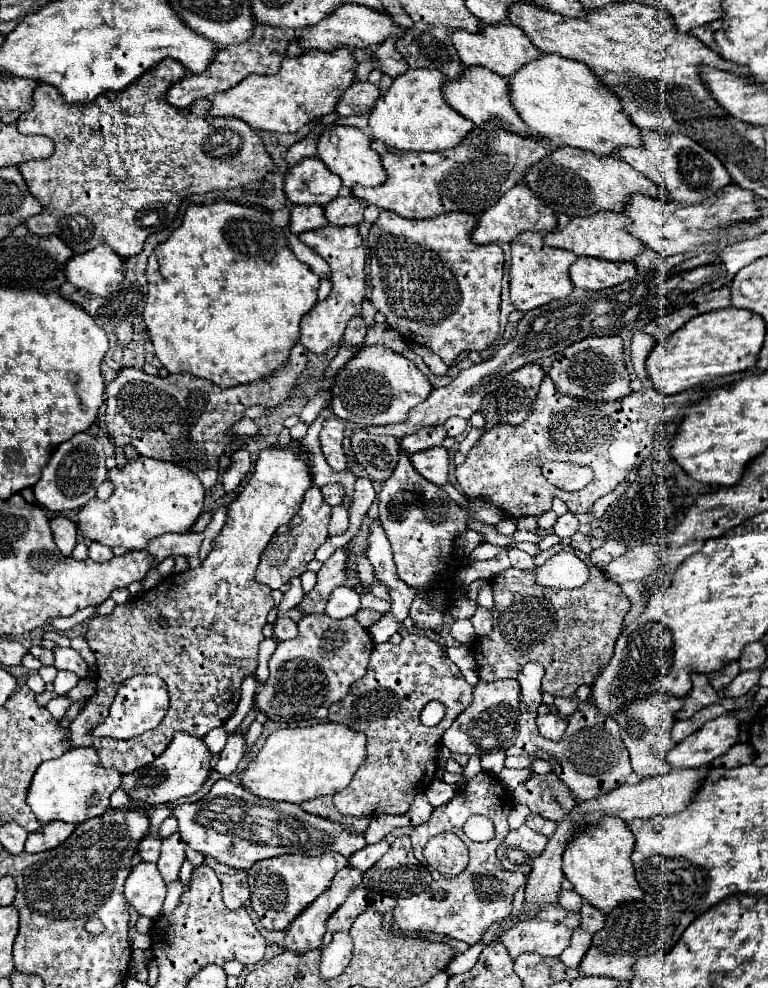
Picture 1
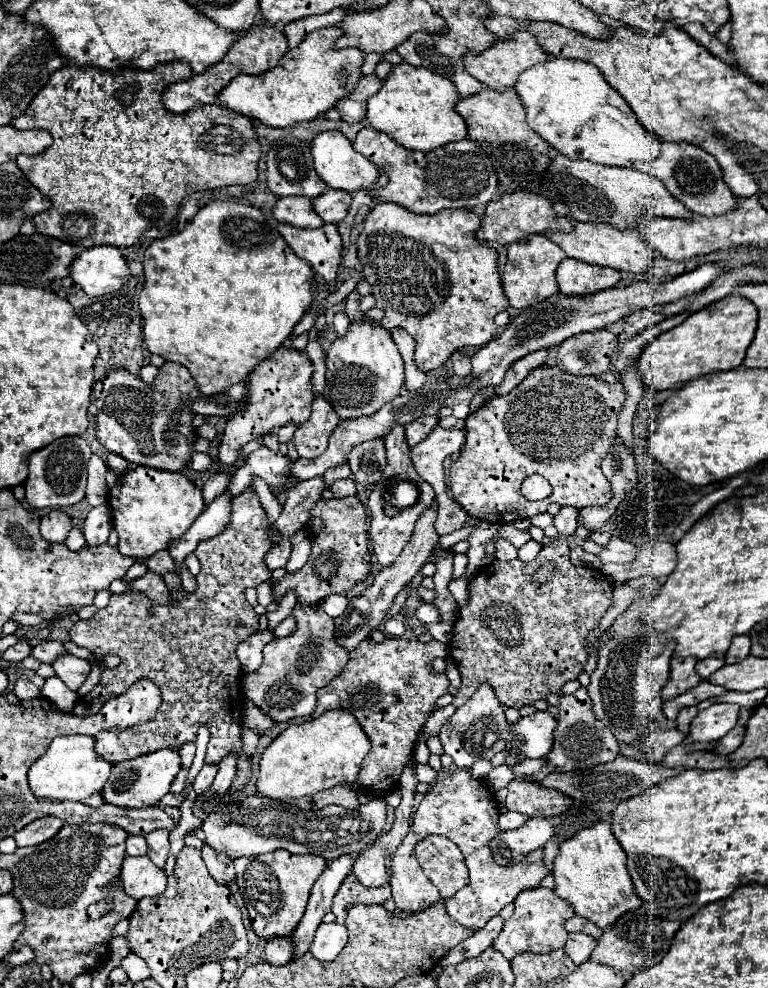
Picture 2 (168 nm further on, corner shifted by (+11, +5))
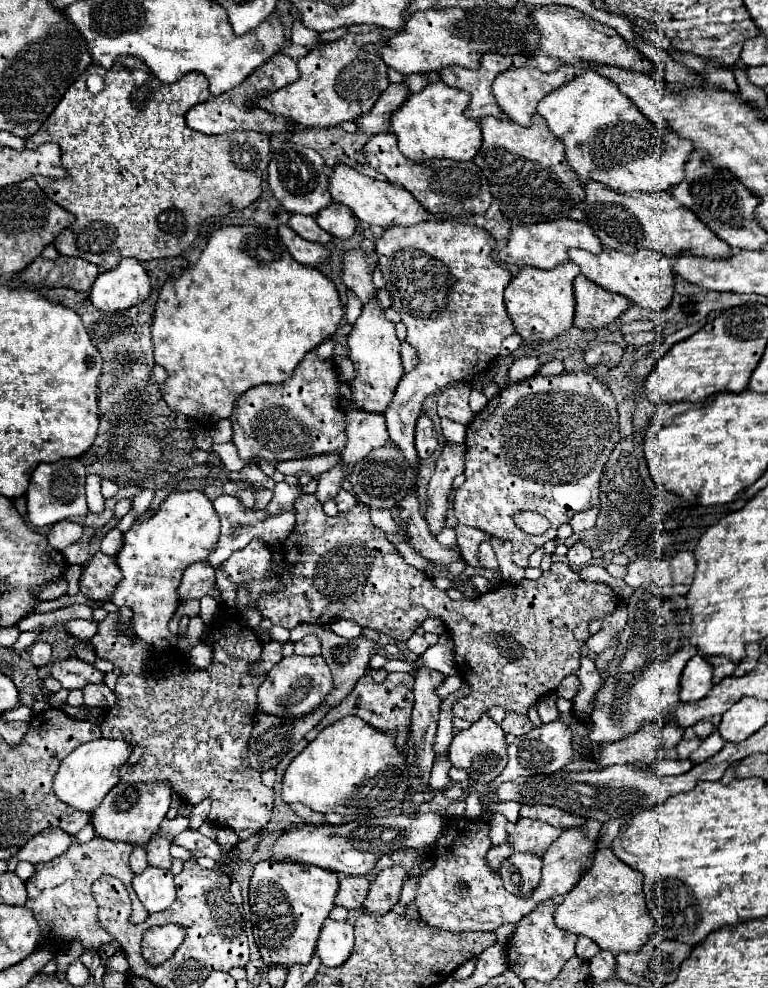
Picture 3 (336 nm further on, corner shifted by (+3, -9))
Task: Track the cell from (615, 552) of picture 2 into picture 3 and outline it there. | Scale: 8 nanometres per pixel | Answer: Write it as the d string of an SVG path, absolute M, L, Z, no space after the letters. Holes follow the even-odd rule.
M656 557L638 559L638 561L630 563L624 581L634 589L648 585L648 583L658 583L658 585L672 585L674 583L668 561L656 559Z

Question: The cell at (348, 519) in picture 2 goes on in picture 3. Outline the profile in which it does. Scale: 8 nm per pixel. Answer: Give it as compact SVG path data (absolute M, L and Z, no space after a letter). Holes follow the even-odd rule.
M302 495L294 503L296 525L290 539L282 545L286 571L278 575L282 587L270 595L258 599L256 609L262 617L270 619L274 625L294 629L300 623L328 625L334 619L352 619L362 627L370 627L388 635L394 641L408 641L412 633L428 617L436 617L446 625L454 641L454 661L458 673L470 683L472 693L454 705L454 715L476 723L492 705L500 705L504 711L516 711L526 715L528 707L536 703L542 695L554 691L566 675L576 675L580 669L580 647L590 637L588 623L592 619L602 619L612 613L618 605L618 595L604 583L590 583L580 579L580 575L568 563L552 563L548 571L536 581L524 579L522 583L502 583L480 599L472 601L452 601L446 591L440 591L432 577L416 567L408 565L396 547L386 541L386 535L370 521L370 509L356 503L350 511L328 517L314 495Z

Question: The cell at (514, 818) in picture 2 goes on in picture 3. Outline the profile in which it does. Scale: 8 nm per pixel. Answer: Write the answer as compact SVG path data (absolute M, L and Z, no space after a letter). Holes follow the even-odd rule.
M496 845L496 847L492 847L490 851L488 851L488 855L486 855L486 861L490 863L490 867L492 867L492 871L496 871L496 873L500 873L500 865L502 865L502 861L508 857L512 853L512 847L510 845Z

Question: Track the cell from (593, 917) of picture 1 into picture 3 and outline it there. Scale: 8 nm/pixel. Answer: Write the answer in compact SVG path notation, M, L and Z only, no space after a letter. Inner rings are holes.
M578 937L578 941L576 941L576 955L578 955L578 957L590 961L598 951L600 951L600 947L594 945L592 939L588 939L588 937Z

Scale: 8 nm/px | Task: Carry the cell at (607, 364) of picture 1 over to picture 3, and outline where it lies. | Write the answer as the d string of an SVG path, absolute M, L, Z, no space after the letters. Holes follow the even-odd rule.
M598 343L598 345L594 345L594 347L590 347L586 351L584 361L590 367L594 367L596 363L606 363L612 369L612 367L616 367L620 363L622 353L624 353L622 347L616 345L616 343Z

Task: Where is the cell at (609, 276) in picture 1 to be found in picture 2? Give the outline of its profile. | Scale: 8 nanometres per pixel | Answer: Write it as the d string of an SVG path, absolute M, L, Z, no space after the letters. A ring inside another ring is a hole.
M564 259L556 269L556 279L560 285L560 293L588 295L614 287L620 281L620 271L582 263L578 259Z

